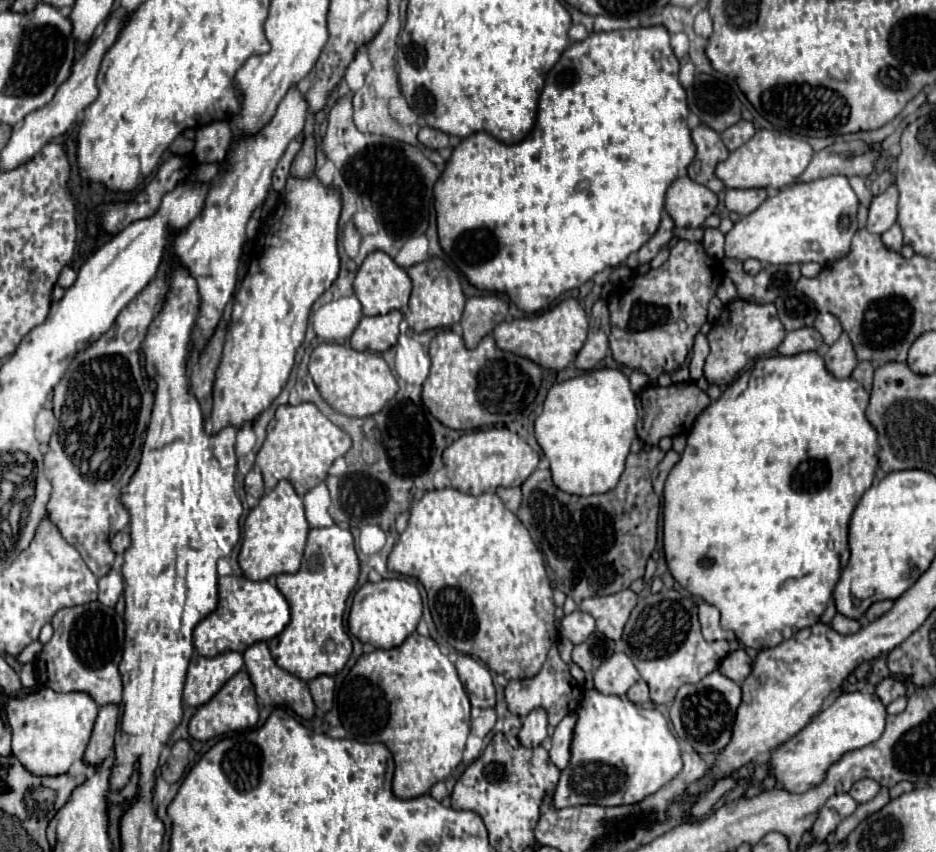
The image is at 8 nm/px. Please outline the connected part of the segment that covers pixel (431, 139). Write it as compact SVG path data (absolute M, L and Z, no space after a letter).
M428 126L420 128L418 140L420 140L426 148L430 148L430 150L442 150L442 148L448 146L448 134L438 132L438 130L434 130L434 128L428 128Z

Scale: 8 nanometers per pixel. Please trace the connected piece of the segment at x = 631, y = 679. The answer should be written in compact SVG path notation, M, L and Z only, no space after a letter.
M616 652L610 660L604 660L598 670L594 670L594 686L602 694L624 696L638 680L640 672L624 652Z

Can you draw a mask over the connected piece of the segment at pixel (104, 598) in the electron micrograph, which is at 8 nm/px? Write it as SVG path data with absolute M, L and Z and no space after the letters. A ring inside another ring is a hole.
M112 570L112 572L110 572L108 576L104 576L98 584L100 584L98 602L104 604L104 606L108 606L108 608L114 608L118 596L122 594L122 578L120 578L120 574L116 574L116 572Z

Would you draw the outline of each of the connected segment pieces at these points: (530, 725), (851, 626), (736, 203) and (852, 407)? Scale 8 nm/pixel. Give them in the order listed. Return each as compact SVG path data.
M536 708L524 718L518 738L526 748L532 748L538 746L546 736L548 736L548 716L546 712L542 712L542 708Z
M836 614L830 626L832 626L838 634L854 634L854 632L858 632L858 630L860 630L860 622L850 620L850 618L842 616L842 614Z
M730 188L730 190L726 190L726 208L732 212L738 212L740 216L746 216L746 214L754 212L766 200L766 196L768 196L768 192L764 188L760 188L760 190Z
M802 352L798 356L770 356L760 358L754 370L742 372L722 396L698 416L692 432L688 434L688 444L680 456L680 462L672 468L664 486L664 554L674 580L686 588L690 594L700 596L708 604L720 610L720 624L732 630L736 638L748 648L772 648L778 646L788 636L802 628L814 626L820 614L826 610L832 598L834 584L840 578L842 568L848 564L848 528L852 512L862 498L862 494L872 486L874 472L878 466L878 432L866 418L870 394L854 378L834 378L824 358L818 352Z

